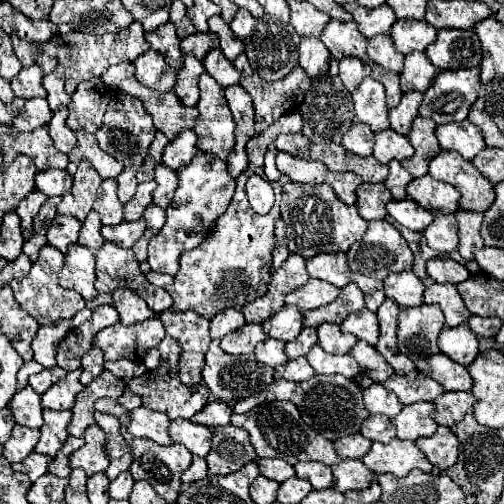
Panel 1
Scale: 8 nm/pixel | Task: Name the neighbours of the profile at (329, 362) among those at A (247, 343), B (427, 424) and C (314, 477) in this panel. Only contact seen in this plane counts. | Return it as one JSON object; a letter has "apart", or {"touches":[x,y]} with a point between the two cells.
{"A":"apart","B":"apart","C":"apart"}

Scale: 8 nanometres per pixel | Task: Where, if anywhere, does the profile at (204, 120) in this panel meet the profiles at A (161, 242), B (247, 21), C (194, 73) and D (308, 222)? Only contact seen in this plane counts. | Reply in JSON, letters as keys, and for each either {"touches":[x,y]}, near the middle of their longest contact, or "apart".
{"A":{"touches":[212,154]},"B":"apart","C":{"touches":[198,87]},"D":"apart"}

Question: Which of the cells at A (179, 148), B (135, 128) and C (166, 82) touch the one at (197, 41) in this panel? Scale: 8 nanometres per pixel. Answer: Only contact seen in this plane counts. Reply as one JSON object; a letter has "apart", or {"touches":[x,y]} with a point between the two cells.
{"A":"apart","B":"apart","C":"apart"}

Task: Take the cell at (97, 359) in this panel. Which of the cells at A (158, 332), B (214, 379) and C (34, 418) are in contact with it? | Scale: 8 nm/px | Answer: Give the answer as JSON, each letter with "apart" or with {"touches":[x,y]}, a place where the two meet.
{"A":{"touches":[101,351]},"B":"apart","C":"apart"}

